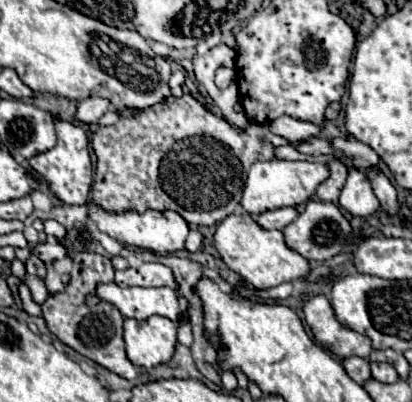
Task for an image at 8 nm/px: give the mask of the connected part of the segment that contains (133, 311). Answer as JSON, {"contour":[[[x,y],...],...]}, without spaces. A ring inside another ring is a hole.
{"contour":[[[99,284],[97,294],[115,304],[125,318],[145,320],[153,314],[171,318],[173,322],[181,318],[177,294],[171,288],[119,288],[117,284]]]}

